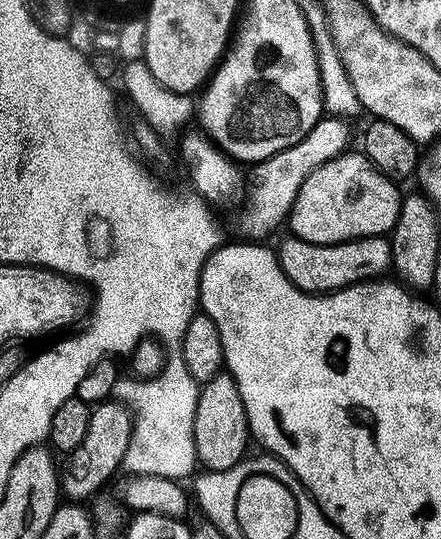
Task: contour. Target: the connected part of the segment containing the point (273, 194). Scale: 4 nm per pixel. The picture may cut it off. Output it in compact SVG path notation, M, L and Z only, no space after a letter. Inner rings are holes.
M324 116L314 124L314 128L298 144L290 148L282 148L274 156L255 163L252 170L246 174L246 192L244 207L240 210L240 230L248 237L248 240L264 240L275 226L283 227L289 214L292 213L292 205L298 196L298 188L302 188L302 180L314 172L322 164L334 160L339 154L349 149L348 141L352 134L343 117Z

